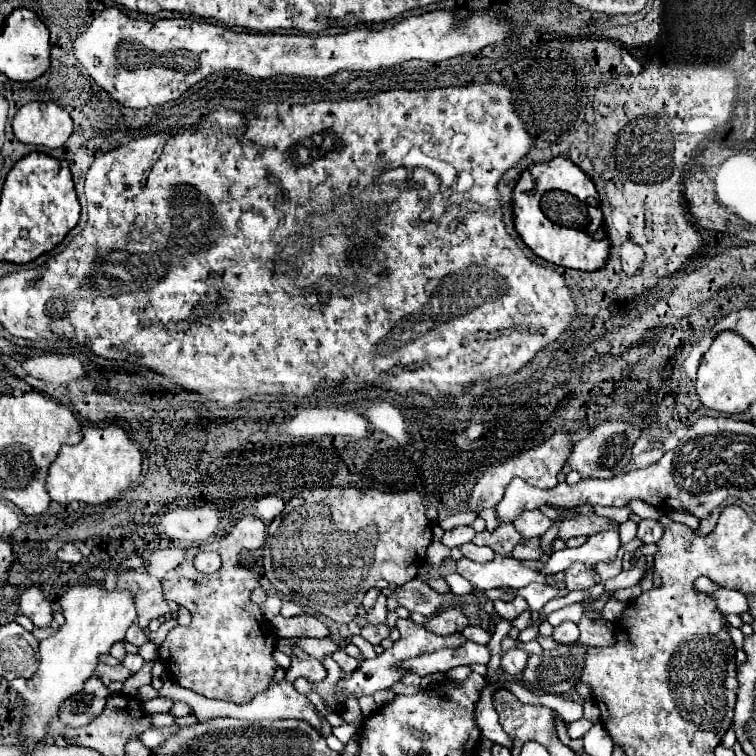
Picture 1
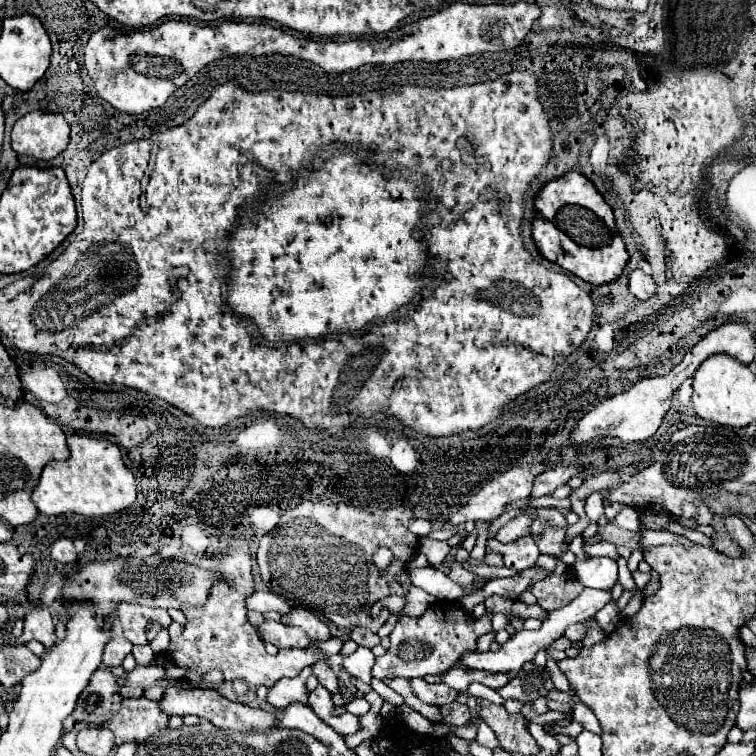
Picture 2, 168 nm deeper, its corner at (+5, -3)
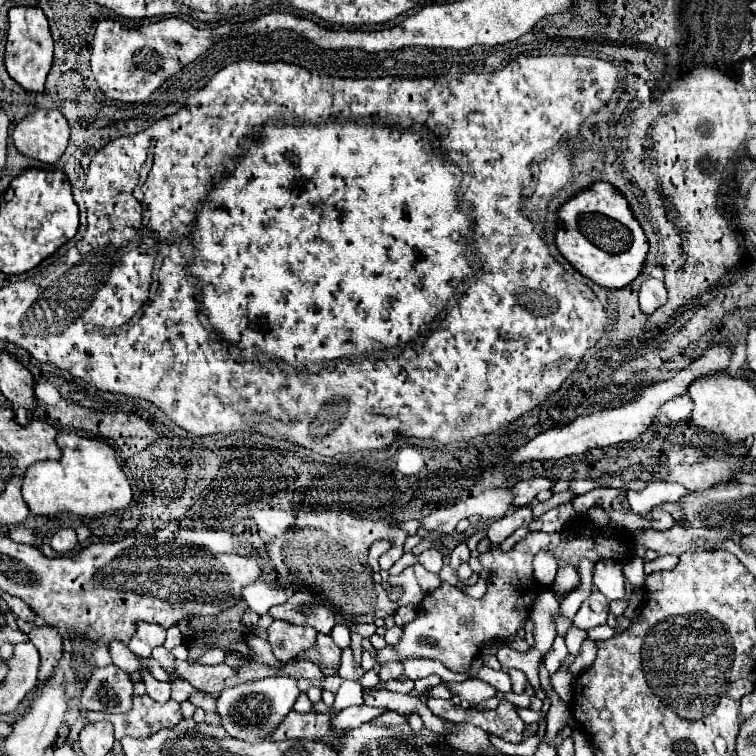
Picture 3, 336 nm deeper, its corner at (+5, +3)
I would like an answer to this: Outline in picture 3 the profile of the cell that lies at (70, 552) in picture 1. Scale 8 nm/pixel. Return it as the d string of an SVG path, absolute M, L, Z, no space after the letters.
M59 528L53 538L51 538L51 548L57 552L57 554L67 554L75 548L77 544L77 536L75 536L75 530L73 528Z

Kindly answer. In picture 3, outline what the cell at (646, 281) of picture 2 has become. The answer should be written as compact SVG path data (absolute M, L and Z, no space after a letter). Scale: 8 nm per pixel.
M649 278L641 290L639 290L639 304L641 304L641 312L645 314L653 314L659 306L663 306L667 302L667 290L665 284L661 280Z

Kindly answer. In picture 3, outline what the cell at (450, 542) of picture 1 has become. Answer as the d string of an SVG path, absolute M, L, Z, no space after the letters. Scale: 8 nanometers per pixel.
M431 548L431 550L425 550L425 552L419 556L419 562L423 564L425 570L439 574L439 572L441 572L441 566L443 566L443 556L439 554L437 548Z

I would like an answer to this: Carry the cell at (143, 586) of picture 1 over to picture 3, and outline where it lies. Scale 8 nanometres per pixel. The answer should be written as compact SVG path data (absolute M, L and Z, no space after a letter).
M141 622L137 626L135 638L131 638L131 642L129 642L129 650L141 658L149 658L151 650L155 646L161 646L163 642L165 642L165 630L159 624Z

